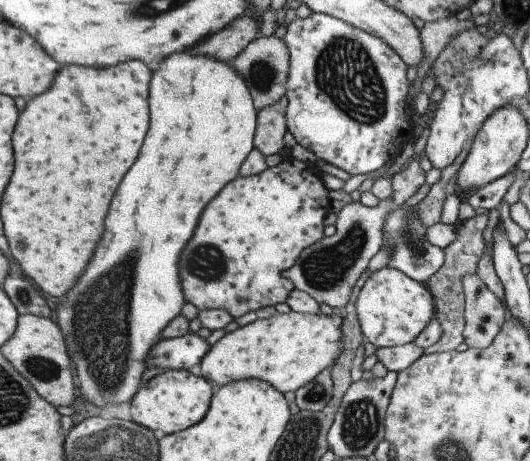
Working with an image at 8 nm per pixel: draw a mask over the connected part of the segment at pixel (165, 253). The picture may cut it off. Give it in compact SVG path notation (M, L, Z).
M191 50L165 56L151 72L149 130L141 152L117 186L105 216L105 230L85 270L59 300L55 322L65 342L79 380L80 396L93 406L129 403L141 386L147 352L161 339L163 328L179 315L185 304L179 280L179 254L193 236L205 204L233 178L251 149L256 110L248 86L229 63L201 56Z

